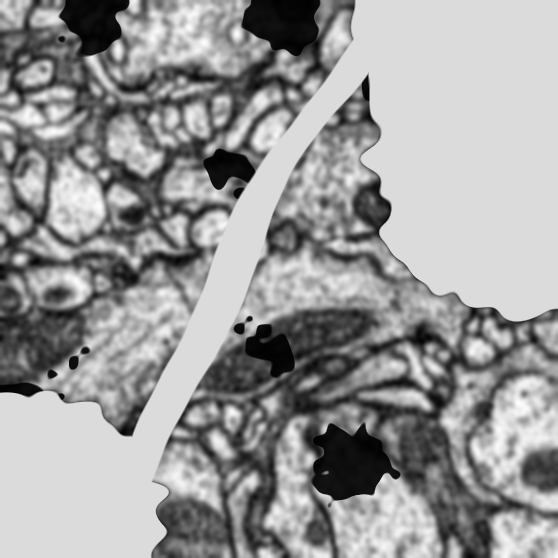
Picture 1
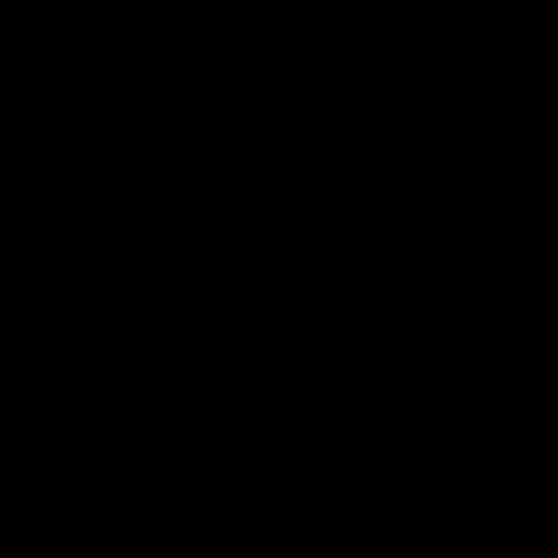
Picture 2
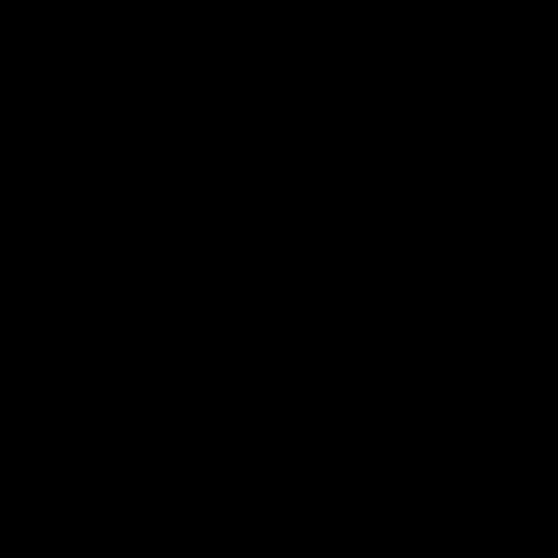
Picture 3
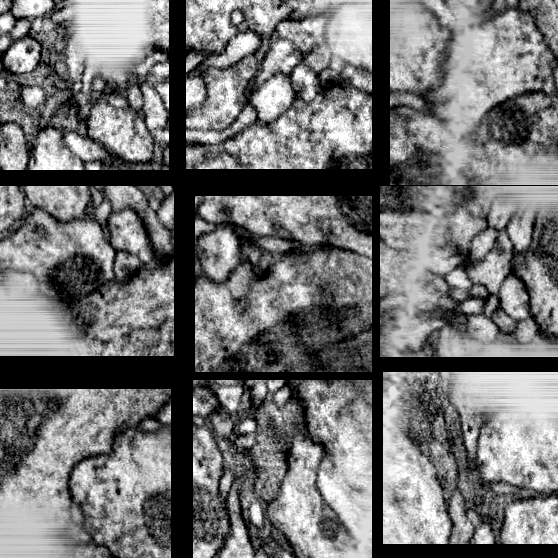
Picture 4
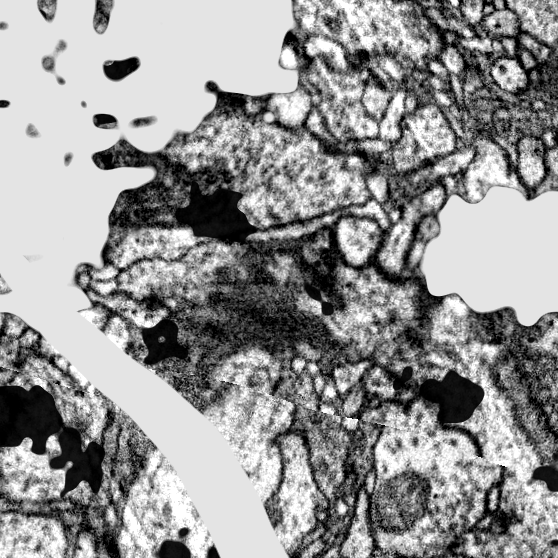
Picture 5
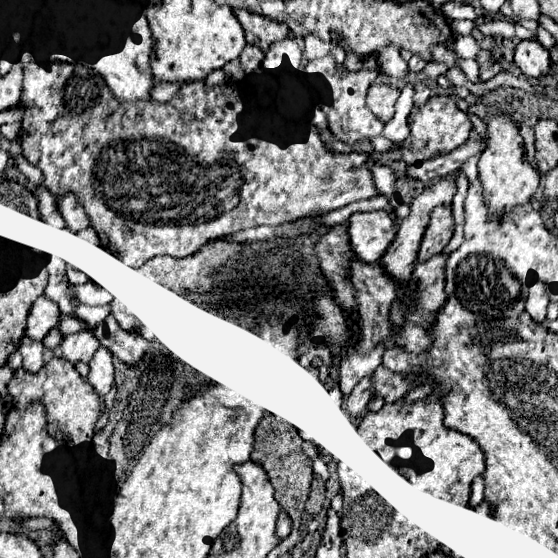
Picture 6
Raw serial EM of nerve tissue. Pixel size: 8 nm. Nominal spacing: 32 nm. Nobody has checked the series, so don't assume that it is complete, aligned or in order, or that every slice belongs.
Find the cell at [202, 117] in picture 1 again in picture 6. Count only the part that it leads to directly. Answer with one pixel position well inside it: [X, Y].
[381, 97]

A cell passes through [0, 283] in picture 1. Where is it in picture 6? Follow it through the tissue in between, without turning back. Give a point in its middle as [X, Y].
[537, 301]

